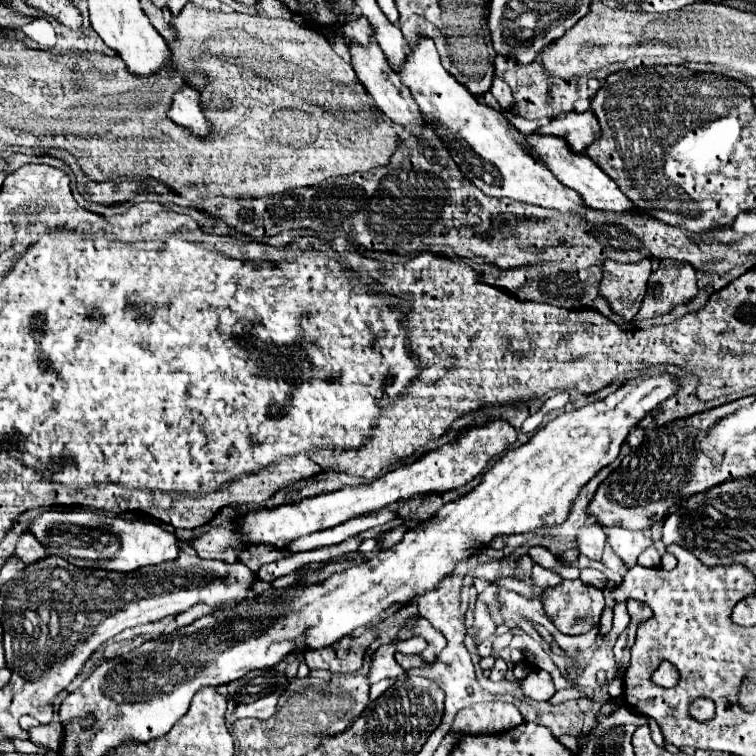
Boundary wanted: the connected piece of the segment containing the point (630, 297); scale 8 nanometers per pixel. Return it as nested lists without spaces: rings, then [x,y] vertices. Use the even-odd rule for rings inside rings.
[[[606,260],[602,264],[602,280],[598,288],[600,296],[608,300],[610,308],[620,314],[624,322],[630,322],[640,310],[650,274],[650,260],[640,260],[636,264]]]

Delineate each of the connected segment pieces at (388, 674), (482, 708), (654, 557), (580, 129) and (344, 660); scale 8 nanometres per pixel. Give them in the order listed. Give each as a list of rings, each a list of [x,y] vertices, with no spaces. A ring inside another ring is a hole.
[[[382,644],[372,656],[370,656],[370,684],[384,680],[384,678],[398,678],[400,674],[404,674],[404,670],[398,666],[398,662],[394,660],[394,652],[396,648],[392,644]]]
[[[482,702],[462,708],[454,718],[454,730],[480,734],[498,734],[522,724],[524,718],[514,704],[508,702]]]
[[[653,545],[643,551],[637,559],[637,563],[644,567],[657,567],[660,566],[660,562],[661,556]]]
[[[568,112],[566,116],[558,116],[550,120],[546,126],[540,126],[536,132],[540,136],[542,134],[562,136],[562,140],[566,140],[566,144],[570,144],[574,152],[584,152],[584,148],[588,148],[588,144],[598,138],[600,126],[592,112],[584,112],[584,114]]]
[[[368,628],[358,638],[344,638],[334,646],[320,650],[306,650],[308,668],[324,668],[330,672],[356,672],[364,660],[364,648],[376,638],[374,628]]]

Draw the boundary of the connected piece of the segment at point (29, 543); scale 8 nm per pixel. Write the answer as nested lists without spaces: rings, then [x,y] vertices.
[[[30,532],[22,534],[22,538],[18,540],[18,546],[16,546],[16,556],[24,562],[24,564],[34,564],[34,562],[40,562],[44,558],[50,556],[50,552],[46,552],[46,548],[42,548],[34,536],[30,536]]]

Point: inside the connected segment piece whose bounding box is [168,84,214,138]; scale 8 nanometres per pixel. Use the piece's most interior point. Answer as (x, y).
(186, 109)

